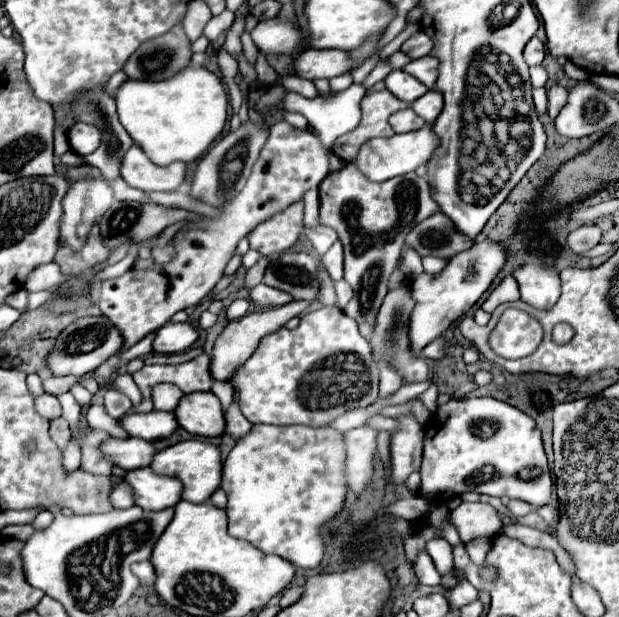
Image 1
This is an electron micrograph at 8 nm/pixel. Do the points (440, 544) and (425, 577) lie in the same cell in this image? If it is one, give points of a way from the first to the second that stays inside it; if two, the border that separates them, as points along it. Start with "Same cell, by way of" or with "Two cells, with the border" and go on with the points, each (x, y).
Two cells, with the border (424, 549), (430, 555), (431, 559), (433, 560), (433, 563), (435, 564), (435, 567), (437, 568), (437, 571), (442, 576)

